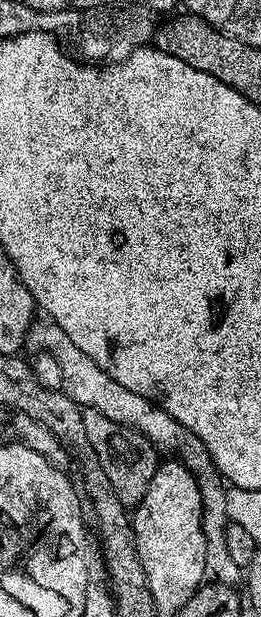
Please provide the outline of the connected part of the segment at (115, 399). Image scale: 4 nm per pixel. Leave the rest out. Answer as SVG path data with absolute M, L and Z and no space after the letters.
M34 321L29 326L29 332L25 334L25 347L33 350L33 353L44 353L50 355L59 363L59 369L62 370L62 385L60 390L64 391L78 407L84 409L90 407L103 417L111 417L124 427L135 429L147 437L158 452L181 451L179 455L180 462L184 463L190 471L193 472L195 481L201 490L201 524L203 525L203 553L205 554L205 573L212 582L222 583L225 586L236 588L243 579L243 568L235 565L231 552L227 550L227 525L230 520L227 517L227 483L221 478L220 471L213 463L211 453L205 448L205 442L195 433L187 431L171 413L164 411L159 404L151 402L147 397L139 393L131 393L124 385L119 385L115 377L111 377L59 325L52 321Z

